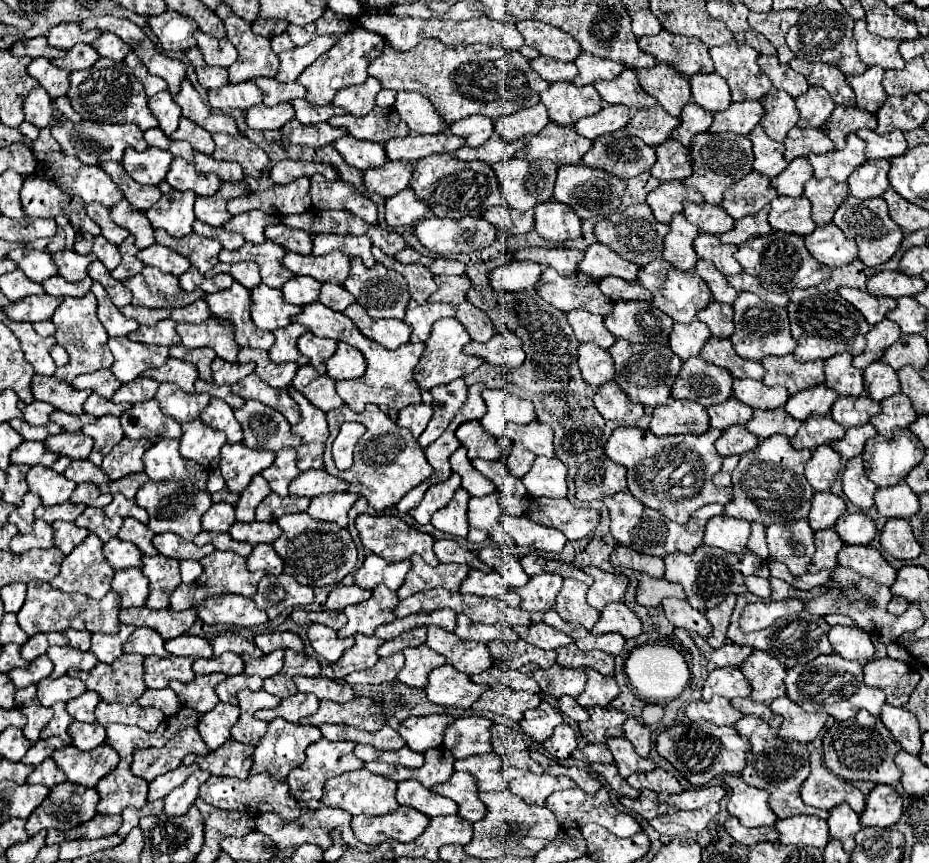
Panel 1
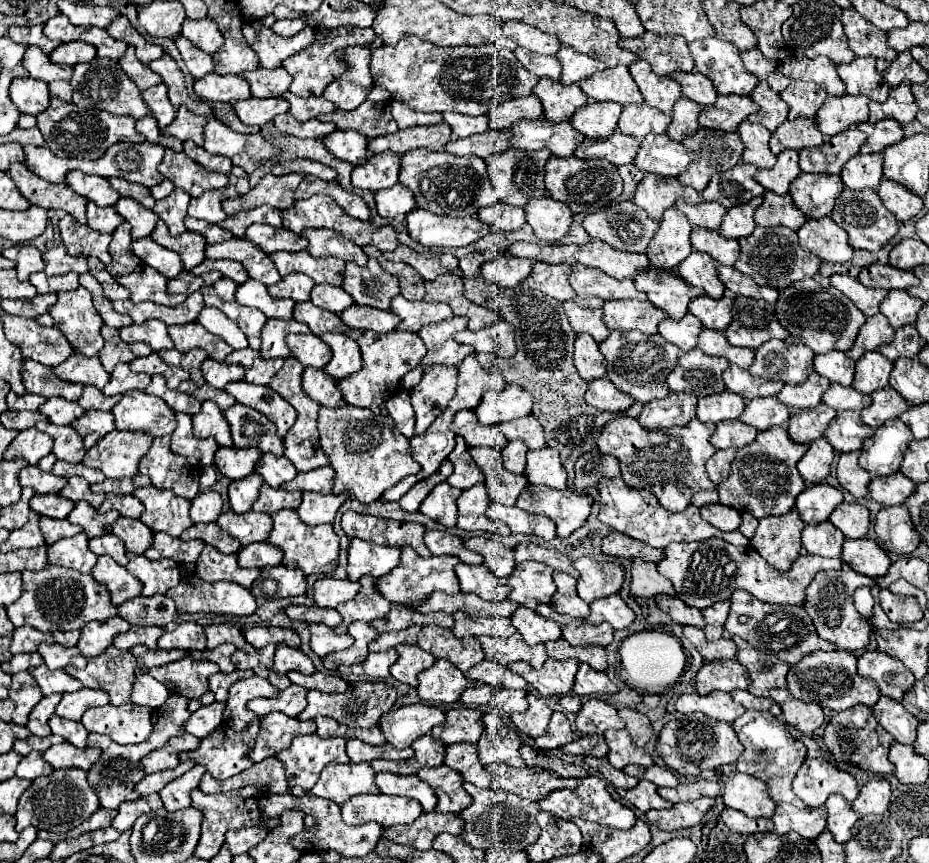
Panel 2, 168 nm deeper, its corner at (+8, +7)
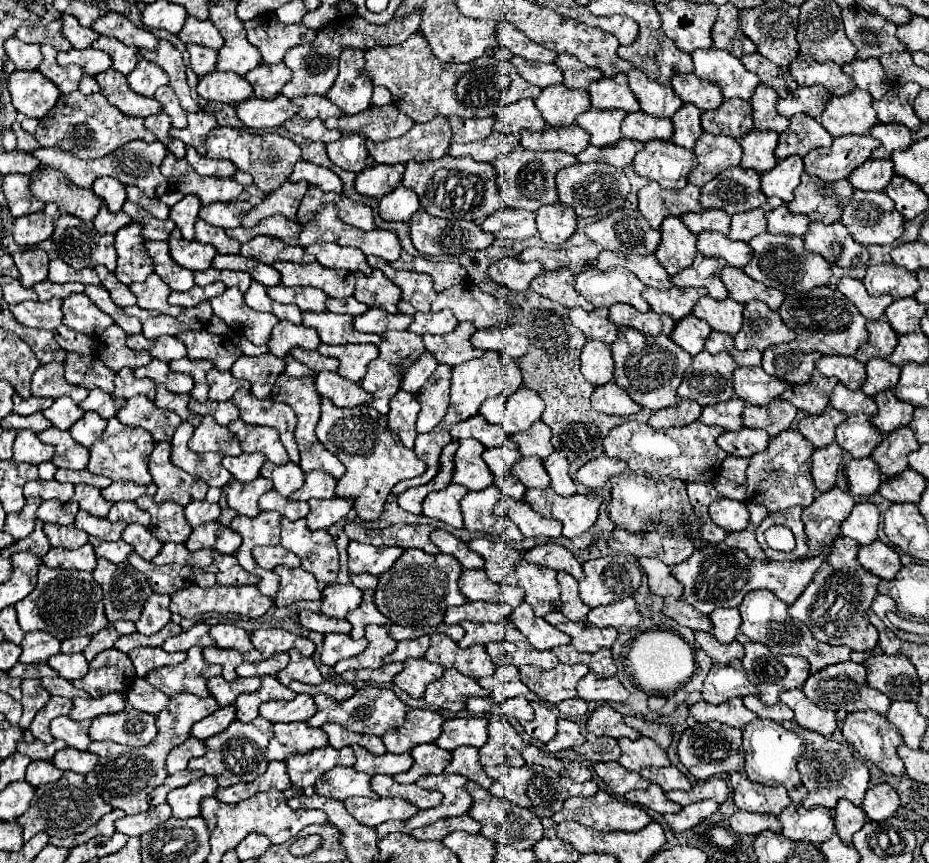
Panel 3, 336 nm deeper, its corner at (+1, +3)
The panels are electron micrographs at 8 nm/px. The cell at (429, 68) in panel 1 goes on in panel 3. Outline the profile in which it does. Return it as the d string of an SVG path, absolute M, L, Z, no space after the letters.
M420 31L410 35L402 45L368 49L364 53L364 73L372 79L372 85L386 87L394 97L394 105L414 123L426 123L436 115L488 117L504 105L526 97L536 99L542 91L540 87L526 83L510 61L480 57L470 63L442 63L434 57Z

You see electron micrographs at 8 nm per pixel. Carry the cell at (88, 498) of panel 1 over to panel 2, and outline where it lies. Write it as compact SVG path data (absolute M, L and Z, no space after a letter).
M71 477L69 479L69 483L63 487L63 491L59 493L61 497L65 497L65 499L71 499L71 501L81 501L81 499L85 499L87 503L91 503L91 507L99 507L101 503L103 503L103 499L105 499L105 495L103 493L93 493L91 489L89 489L89 483L87 483L87 479L83 479L83 477Z

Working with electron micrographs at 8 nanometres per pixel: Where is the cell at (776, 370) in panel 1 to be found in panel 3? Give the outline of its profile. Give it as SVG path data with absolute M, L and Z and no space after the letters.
M772 345L764 351L762 369L768 375L774 375L790 385L798 385L806 383L812 377L818 357L820 353L792 351L790 345Z

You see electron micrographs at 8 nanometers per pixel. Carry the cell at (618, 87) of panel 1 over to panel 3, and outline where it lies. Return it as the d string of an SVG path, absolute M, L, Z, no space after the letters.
M618 73L614 77L602 77L588 87L594 109L624 109L626 113L640 111L638 99L628 87L628 77Z

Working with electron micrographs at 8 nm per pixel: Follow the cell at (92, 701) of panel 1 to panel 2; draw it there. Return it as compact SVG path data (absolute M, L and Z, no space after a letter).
M79 689L75 693L65 693L61 703L57 705L55 713L65 717L65 719L73 719L73 721L81 721L81 715L91 709L91 707L101 707L109 703L109 695L105 691L95 691L95 689Z

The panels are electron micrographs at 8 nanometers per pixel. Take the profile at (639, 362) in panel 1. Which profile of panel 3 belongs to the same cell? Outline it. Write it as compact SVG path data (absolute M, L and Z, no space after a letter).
M630 327L618 329L618 339L612 343L614 355L614 381L640 405L650 411L674 407L676 403L676 389L682 383L686 367L692 363L692 357L680 349L670 337L658 335L642 335Z

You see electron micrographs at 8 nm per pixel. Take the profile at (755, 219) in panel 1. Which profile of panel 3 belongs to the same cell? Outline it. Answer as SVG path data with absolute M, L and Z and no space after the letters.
M770 197L768 203L764 207L752 209L748 213L738 213L732 217L732 225L730 225L730 233L728 237L732 241L750 241L752 237L760 235L766 231L766 213L780 207L784 201L778 197Z

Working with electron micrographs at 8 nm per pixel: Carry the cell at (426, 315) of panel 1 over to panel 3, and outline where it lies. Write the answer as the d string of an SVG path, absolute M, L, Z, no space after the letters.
M400 301L398 303L398 311L400 313L410 313L414 315L412 325L408 327L412 333L424 335L424 333L434 333L434 335L446 335L452 333L458 325L458 319L454 317L454 313L450 309L442 309L442 311L428 311L428 313L418 313L410 303Z

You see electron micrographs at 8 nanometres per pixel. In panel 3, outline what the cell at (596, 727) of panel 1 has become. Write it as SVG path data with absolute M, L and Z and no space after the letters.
M602 705L602 707L594 709L594 713L590 715L590 719L588 719L588 723L586 723L586 729L588 729L588 733L598 735L598 737L600 737L600 735L608 735L608 737L614 737L614 739L628 737L628 739L632 739L632 741L640 737L638 731L630 729L630 727L624 723L622 715L620 715L616 709L608 707L608 705Z

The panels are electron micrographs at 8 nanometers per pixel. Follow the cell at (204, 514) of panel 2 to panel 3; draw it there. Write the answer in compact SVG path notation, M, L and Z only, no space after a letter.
M192 501L184 507L184 515L188 519L188 523L192 527L208 523L208 521L216 521L220 515L220 505L212 505L208 501Z

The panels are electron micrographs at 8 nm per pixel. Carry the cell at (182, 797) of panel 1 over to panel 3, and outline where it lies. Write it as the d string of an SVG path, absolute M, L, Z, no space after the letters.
M204 775L198 781L192 781L184 787L178 787L168 793L168 805L172 807L172 817L188 819L200 815L200 801L204 797L214 797L218 789L216 779Z

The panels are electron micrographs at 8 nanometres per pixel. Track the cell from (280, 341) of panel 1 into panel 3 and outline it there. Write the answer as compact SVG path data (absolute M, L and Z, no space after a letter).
M280 321L272 329L272 337L268 341L270 353L276 357L284 357L290 353L294 347L306 347L306 349L316 349L320 345L320 337L316 329L304 327L304 325L292 325L288 321Z

